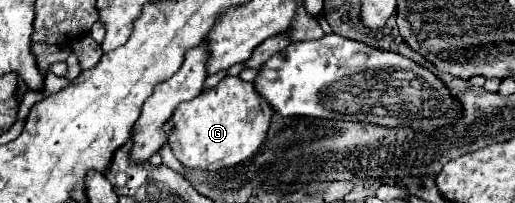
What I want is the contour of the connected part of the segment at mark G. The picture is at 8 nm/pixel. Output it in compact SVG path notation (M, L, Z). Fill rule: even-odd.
M224 77L218 87L182 103L164 129L168 129L168 145L182 165L218 171L222 167L238 165L256 153L268 135L270 117L272 107L254 93L252 83L244 83L238 77Z

